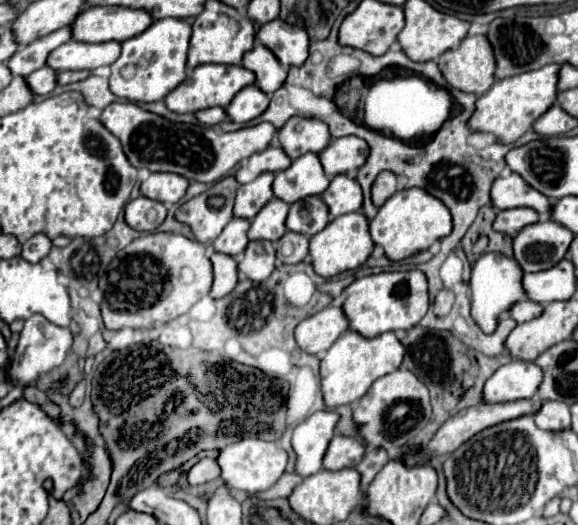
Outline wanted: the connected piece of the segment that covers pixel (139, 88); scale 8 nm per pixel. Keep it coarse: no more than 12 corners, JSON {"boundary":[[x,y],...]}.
{"boundary":[[158,19],[122,43],[110,91],[160,101],[186,79],[192,27]]}

